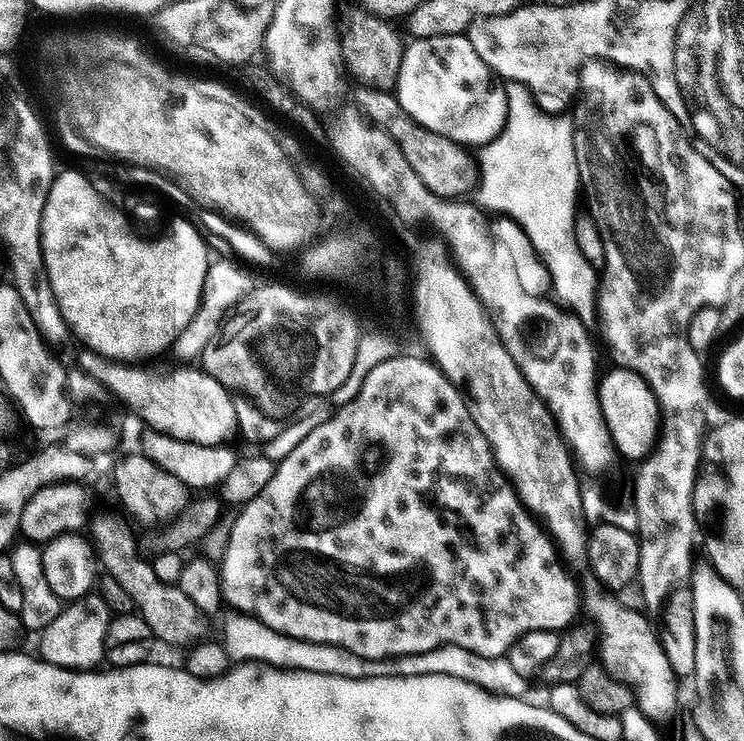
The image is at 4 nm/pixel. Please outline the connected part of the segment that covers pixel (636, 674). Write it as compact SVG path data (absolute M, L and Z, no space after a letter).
M596 578L583 581L582 608L593 620L598 631L598 660L603 668L634 690L634 704L649 720L668 720L678 712L676 702L677 675L664 653L665 645L656 638L656 632L640 612L626 608L615 600L613 593L601 590L602 584Z

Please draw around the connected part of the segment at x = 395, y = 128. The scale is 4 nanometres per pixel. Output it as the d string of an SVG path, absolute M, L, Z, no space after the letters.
M356 88L355 107L367 116L373 124L377 124L394 142L398 142L398 150L406 154L406 162L410 162L410 170L422 178L426 190L430 190L435 196L445 198L462 198L466 192L471 193L478 180L478 172L474 167L474 160L468 157L469 149L465 145L454 142L442 134L434 134L434 130L426 130L398 102L398 98L392 92L383 92L377 88Z

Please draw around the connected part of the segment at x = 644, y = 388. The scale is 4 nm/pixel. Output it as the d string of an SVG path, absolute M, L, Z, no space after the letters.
M609 367L609 372L599 377L596 393L602 410L602 418L610 430L612 445L617 453L633 462L639 462L652 453L660 439L660 403L650 386L634 370Z

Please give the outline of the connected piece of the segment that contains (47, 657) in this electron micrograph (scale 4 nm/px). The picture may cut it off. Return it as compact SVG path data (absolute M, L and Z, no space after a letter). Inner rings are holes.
M89 594L80 600L65 603L60 609L58 618L54 618L54 622L50 622L50 626L46 626L43 632L39 633L40 659L63 668L99 669L105 663L106 630L110 626L113 615L108 608L108 603L99 594Z

